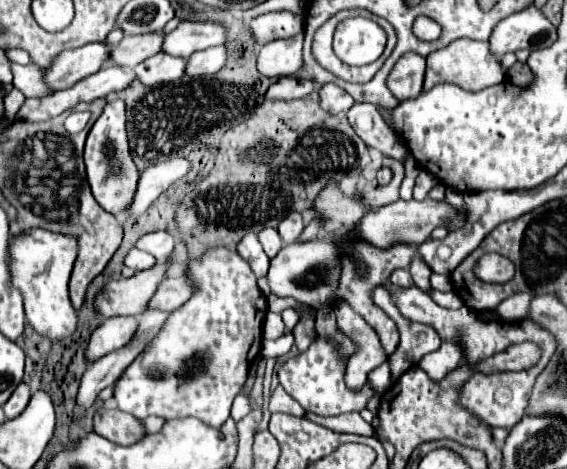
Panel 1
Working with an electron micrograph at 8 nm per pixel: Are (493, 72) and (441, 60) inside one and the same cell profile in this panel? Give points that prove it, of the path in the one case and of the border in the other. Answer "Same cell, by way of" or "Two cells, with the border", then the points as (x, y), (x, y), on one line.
Same cell, by way of (467, 66)

